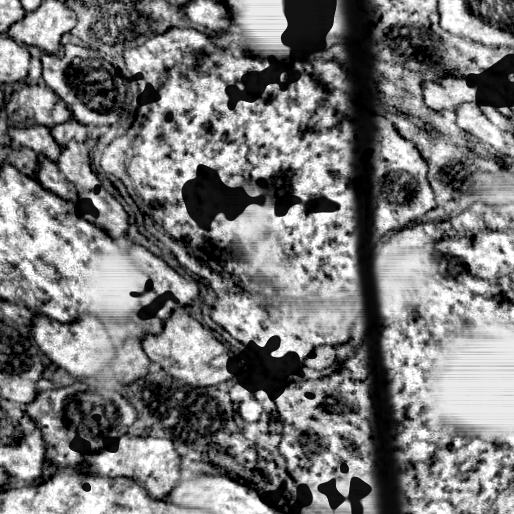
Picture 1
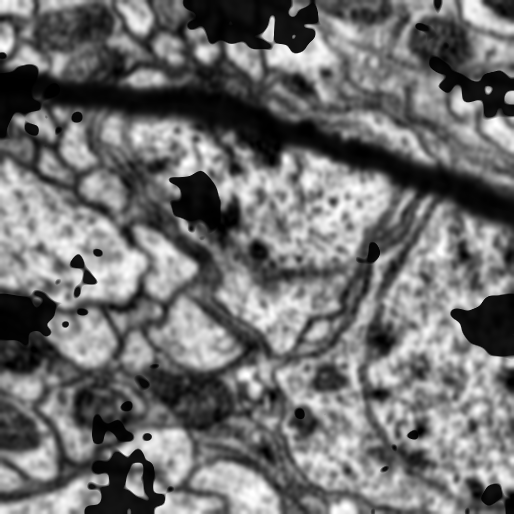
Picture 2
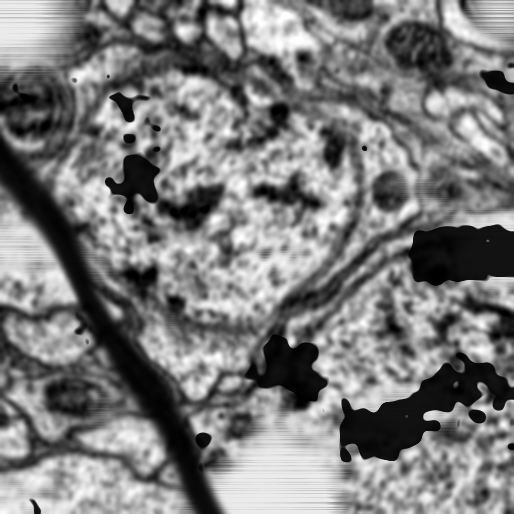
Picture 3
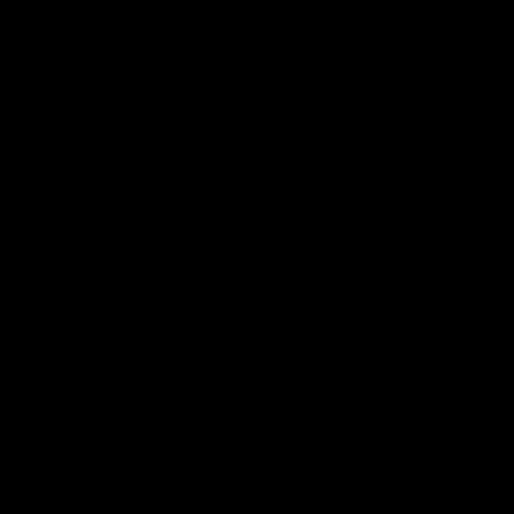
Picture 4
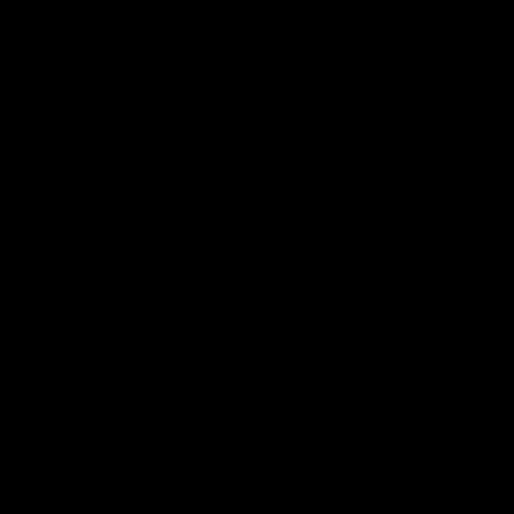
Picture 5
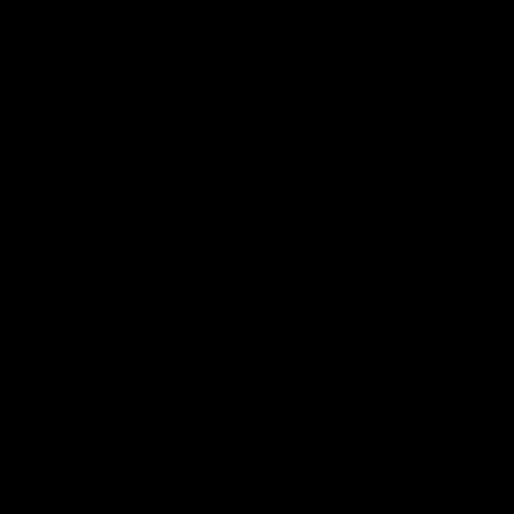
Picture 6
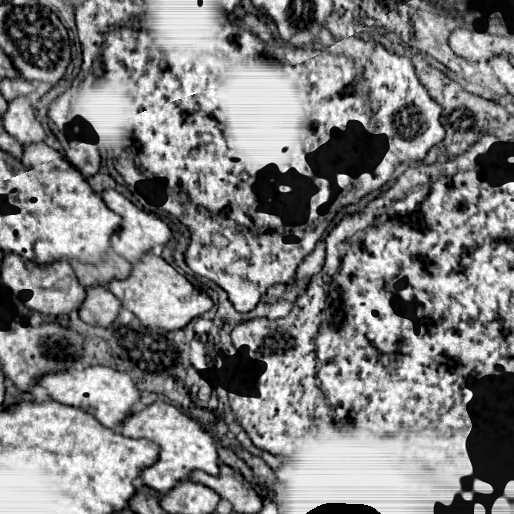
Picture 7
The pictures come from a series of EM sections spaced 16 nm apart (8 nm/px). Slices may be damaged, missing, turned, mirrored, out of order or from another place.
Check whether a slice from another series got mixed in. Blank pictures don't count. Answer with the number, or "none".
none

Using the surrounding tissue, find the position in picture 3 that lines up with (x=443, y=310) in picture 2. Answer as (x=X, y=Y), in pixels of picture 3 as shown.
(x=369, y=371)

